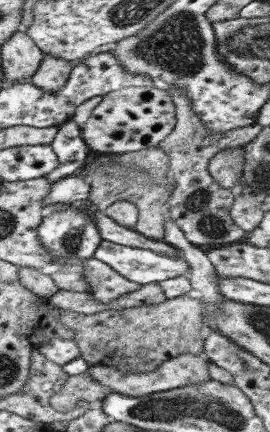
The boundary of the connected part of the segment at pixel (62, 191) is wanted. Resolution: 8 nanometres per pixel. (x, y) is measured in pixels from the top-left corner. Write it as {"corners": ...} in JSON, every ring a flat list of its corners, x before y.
{"corners":[[81,175,67,176,51,184,50,190,42,199,44,210,49,211,50,205,56,203,72,203,87,201,90,194,90,187]]}

